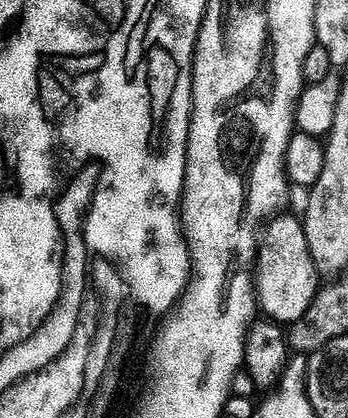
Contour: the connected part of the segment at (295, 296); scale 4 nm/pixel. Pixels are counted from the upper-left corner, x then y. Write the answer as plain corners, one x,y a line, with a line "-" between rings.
289,218
279,221
272,223
273,239
266,241
266,249
261,254
257,292
259,302
261,300
266,310
272,314
270,317
283,324
290,316
293,304
303,308
316,297
319,289
319,274
313,256
309,252
304,225
298,219
295,221

